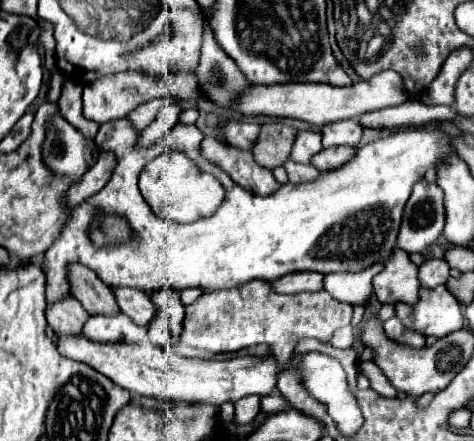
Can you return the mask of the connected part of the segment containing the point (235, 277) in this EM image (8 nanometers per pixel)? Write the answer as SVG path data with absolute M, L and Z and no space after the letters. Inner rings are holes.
M128 118L100 126L96 144L112 150L118 158L118 166L110 182L98 194L70 212L60 238L56 238L50 250L46 250L42 272L46 276L48 302L56 302L68 294L70 286L66 270L70 262L82 262L92 268L108 286L132 286L140 290L184 290L188 286L200 286L208 292L234 288L248 280L272 282L284 274L302 270L322 274L362 270L378 260L386 260L396 246L402 208L412 194L412 186L420 182L430 168L442 166L458 154L454 146L454 138L458 136L450 134L444 128L444 122L400 126L398 130L358 148L346 164L320 172L314 182L288 182L270 196L258 196L234 184L226 172L200 156L202 138L204 136L196 126L176 124L160 142L142 148L140 130L134 128ZM174 140L184 142L188 158L200 158L204 170L214 174L226 190L222 206L218 206L212 216L192 224L158 218L138 190L138 172L142 172L150 160L170 150ZM96 206L128 218L136 240L126 246L96 250L88 238L88 226Z

